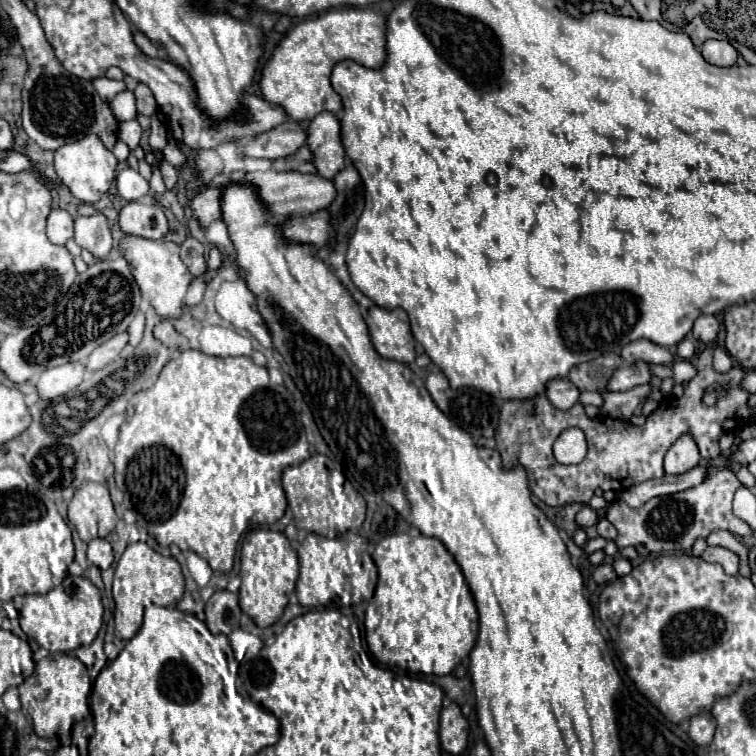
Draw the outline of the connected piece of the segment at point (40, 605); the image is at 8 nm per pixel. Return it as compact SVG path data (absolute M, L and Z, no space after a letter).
M67 577L63 585L45 595L25 595L19 613L21 629L30 640L35 640L51 653L73 651L81 645L91 645L103 623L103 605L99 589L85 577Z

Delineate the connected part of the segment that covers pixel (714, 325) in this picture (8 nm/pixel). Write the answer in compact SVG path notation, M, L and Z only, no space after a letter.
M701 315L693 325L693 333L719 333L719 327L715 315Z

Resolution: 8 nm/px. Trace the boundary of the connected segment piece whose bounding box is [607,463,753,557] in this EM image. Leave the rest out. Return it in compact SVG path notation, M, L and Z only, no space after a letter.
M707 465L707 477L703 479L701 485L691 487L687 491L667 495L667 497L655 497L647 501L639 509L631 509L625 501L613 501L607 507L607 519L617 527L619 535L615 539L617 547L635 547L641 557L651 557L651 555L661 555L665 551L685 551L689 549L695 539L707 537L711 531L731 531L733 535L749 537L753 529L737 519L731 511L731 501L733 493L741 487L739 479L727 465Z

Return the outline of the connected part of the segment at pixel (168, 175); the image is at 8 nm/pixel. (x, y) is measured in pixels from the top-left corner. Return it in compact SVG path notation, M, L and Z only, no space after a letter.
M163 160L159 165L163 181L168 190L172 190L178 181L178 173L176 169L167 161Z

